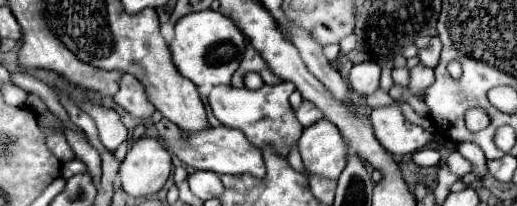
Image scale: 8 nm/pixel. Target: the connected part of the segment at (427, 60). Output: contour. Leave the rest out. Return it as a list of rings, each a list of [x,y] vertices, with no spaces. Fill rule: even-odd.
[[[433,37],[431,39],[431,45],[427,49],[421,49],[419,51],[419,59],[425,67],[429,69],[435,69],[439,65],[439,55],[441,55],[441,41],[439,37]]]

